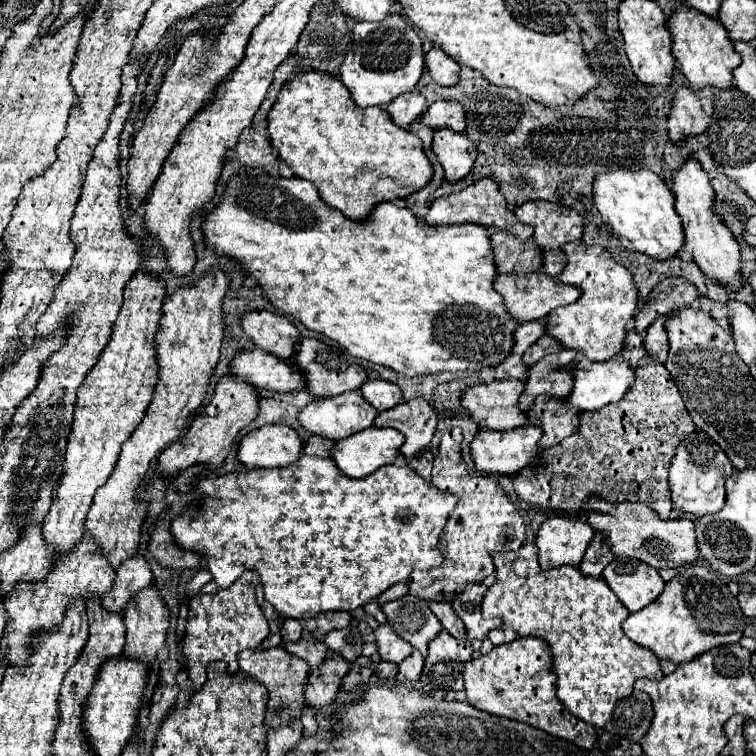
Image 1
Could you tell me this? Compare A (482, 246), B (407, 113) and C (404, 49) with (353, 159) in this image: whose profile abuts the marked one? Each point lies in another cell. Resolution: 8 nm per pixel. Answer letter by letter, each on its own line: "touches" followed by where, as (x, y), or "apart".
A: touches (337, 208)
B: touches (394, 122)
C: touches (353, 100)

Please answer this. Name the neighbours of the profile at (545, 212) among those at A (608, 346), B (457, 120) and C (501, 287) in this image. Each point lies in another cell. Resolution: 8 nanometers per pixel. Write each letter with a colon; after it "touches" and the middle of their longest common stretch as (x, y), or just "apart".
A: touches (563, 268)
B: apart
C: touches (547, 274)

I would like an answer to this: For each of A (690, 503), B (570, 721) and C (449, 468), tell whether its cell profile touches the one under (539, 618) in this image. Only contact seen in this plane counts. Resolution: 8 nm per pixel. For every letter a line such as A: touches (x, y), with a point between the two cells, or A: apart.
A: apart
B: touches (555, 677)
C: touches (504, 551)

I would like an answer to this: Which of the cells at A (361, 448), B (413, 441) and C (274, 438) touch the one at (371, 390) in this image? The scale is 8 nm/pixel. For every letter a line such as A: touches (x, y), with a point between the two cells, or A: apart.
A: apart
B: touches (390, 408)
C: apart

